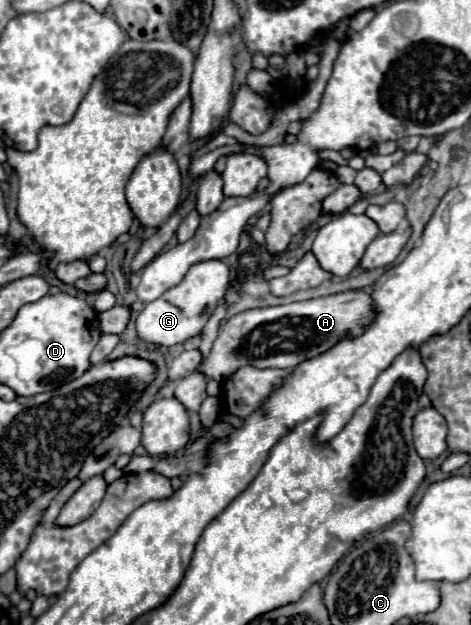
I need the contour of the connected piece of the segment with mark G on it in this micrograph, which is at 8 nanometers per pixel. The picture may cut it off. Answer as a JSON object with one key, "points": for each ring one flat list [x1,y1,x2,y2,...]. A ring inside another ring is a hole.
{"points":[[209,259,209,261,195,263,179,285,165,291,163,297,145,305,145,309,137,317,139,337,155,345,169,347,175,343,183,343,189,337,201,333,207,319,213,315,217,303,225,297,229,281,231,281,231,269,225,261]]}

